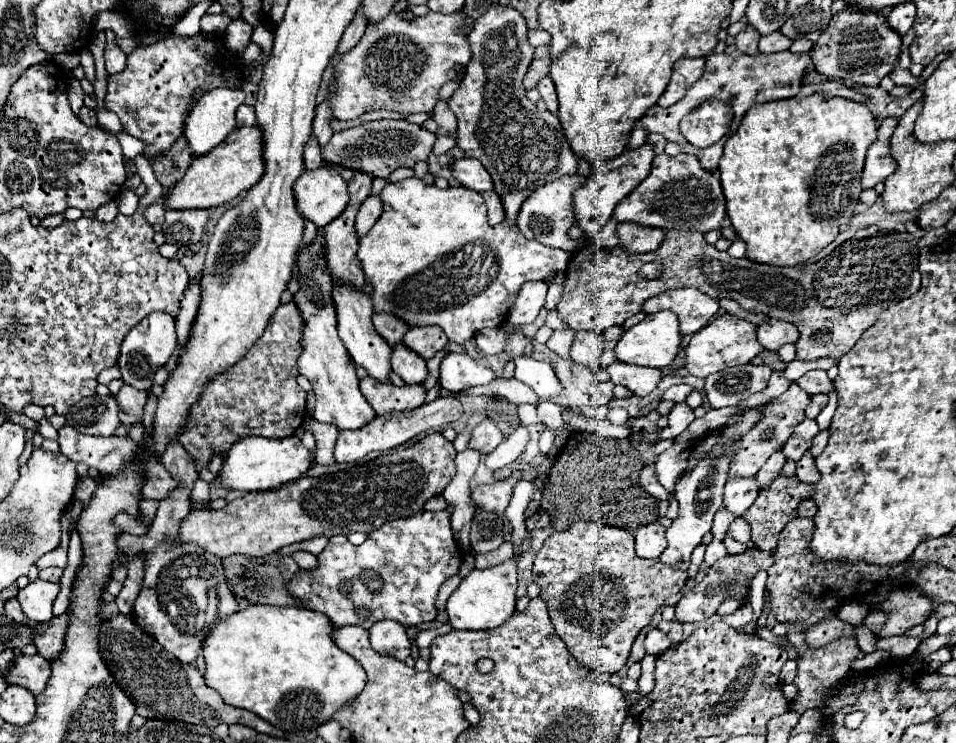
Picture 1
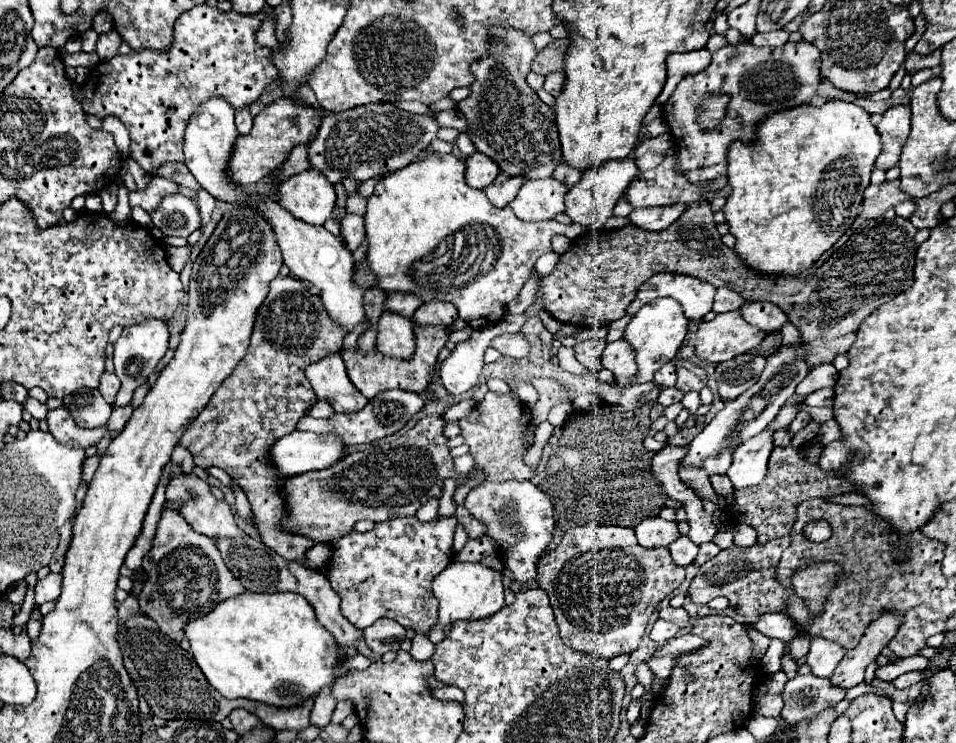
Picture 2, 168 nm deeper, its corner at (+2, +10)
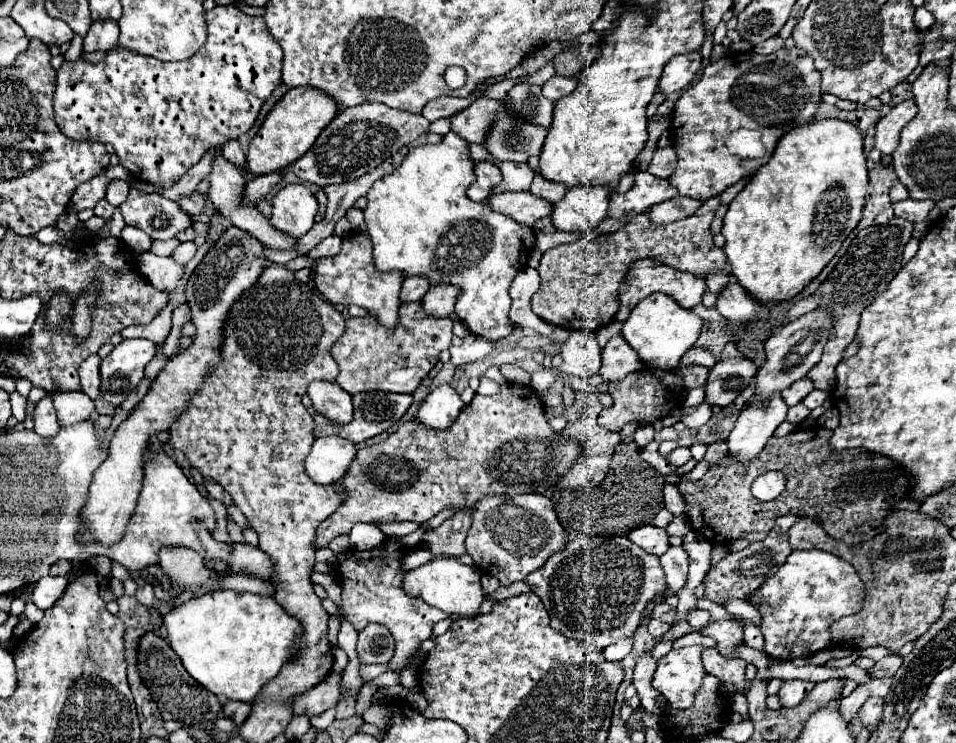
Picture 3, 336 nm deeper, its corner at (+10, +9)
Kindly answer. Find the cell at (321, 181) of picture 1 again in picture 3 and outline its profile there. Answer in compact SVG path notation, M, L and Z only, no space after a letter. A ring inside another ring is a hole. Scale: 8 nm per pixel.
M302 184L282 188L272 200L272 226L294 240L302 238L312 226L318 204L314 194Z

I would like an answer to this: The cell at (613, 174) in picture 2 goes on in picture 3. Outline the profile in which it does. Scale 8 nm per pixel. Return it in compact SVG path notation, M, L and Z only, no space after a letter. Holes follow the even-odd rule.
M576 186L574 190L568 190L566 196L554 204L552 212L552 224L560 232L576 232L586 234L594 230L602 218L606 216L610 188L590 188Z

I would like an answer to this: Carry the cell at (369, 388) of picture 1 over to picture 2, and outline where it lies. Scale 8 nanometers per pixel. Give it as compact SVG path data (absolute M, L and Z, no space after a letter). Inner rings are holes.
M426 327L426 329L414 329L416 333L416 353L408 361L398 361L392 357L382 357L380 353L364 353L364 351L342 351L344 363L348 369L350 381L356 385L356 389L372 399L382 391L388 389L402 389L402 391L412 391L412 393L424 393L432 381L434 369L436 369L436 357L438 351L446 345L448 341L448 329L442 327Z

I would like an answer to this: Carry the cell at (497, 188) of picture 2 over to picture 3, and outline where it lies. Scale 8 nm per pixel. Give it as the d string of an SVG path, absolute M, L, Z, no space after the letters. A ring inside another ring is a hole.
M498 162L498 168L502 170L502 182L492 192L522 192L530 190L530 184L534 180L534 170L530 164L516 164L516 162Z

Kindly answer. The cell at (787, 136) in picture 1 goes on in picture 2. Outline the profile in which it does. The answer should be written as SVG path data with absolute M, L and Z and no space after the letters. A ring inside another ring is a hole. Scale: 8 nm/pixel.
M828 99L820 107L804 103L766 115L754 129L754 141L734 141L726 155L732 193L722 211L736 237L736 253L758 273L798 275L810 267L854 223L880 145L882 139L870 115L852 101Z

